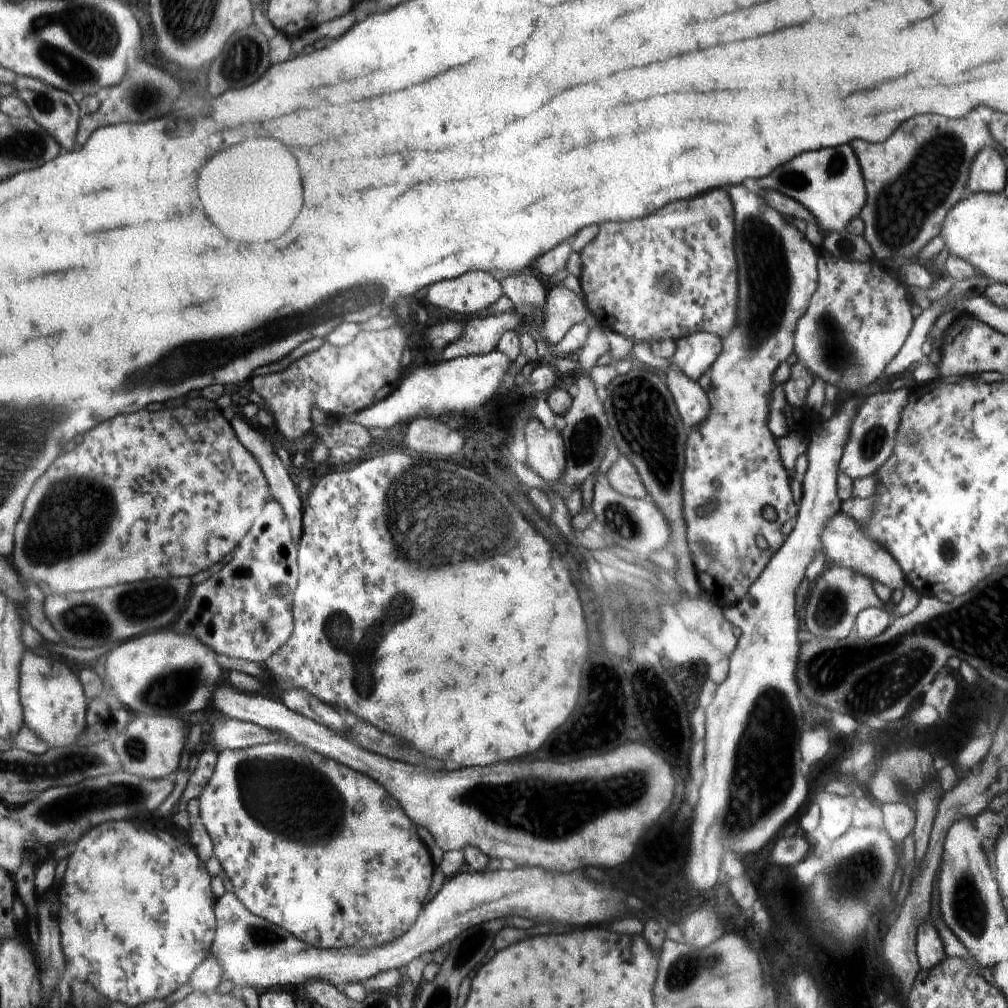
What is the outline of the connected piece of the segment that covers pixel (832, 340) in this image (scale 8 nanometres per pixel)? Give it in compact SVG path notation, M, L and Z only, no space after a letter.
M824 245L820 246L818 252L819 256L819 286L818 290L815 291L811 304L804 312L804 316L799 320L797 327L795 328L795 344L796 344L796 356L795 361L808 364L808 370L814 376L822 378L826 384L832 384L836 386L838 390L848 390L848 392L858 392L864 386L870 386L870 384L876 382L880 375L886 371L886 367L892 362L892 359L906 346L907 339L910 338L912 330L912 314L910 314L910 300L906 300L908 296L902 294L906 292L906 283L902 284L900 278L892 278L888 274L888 270L884 270L884 266L880 266L878 262L856 262L840 259L829 253L825 249Z

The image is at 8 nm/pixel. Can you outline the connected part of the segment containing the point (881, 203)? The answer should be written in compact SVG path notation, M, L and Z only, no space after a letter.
M972 110L972 116L950 120L936 114L914 116L892 136L892 140L883 143L852 140L852 148L856 153L867 190L866 204L860 211L860 218L864 222L863 237L870 245L875 257L879 259L893 259L901 264L908 261L908 256L916 256L934 236L943 231L944 223L953 207L962 200L968 170L974 162L974 156L983 148L996 145L993 136L988 132L988 126L980 120L980 114Z

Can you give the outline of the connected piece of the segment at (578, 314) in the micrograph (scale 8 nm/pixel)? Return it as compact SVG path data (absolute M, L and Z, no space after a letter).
M562 283L547 291L546 322L542 334L548 344L558 344L574 324L584 323L586 310L582 299Z

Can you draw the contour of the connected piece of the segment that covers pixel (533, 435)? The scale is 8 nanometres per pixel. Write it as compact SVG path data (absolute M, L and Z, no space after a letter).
M534 414L529 416L524 430L527 466L549 484L560 482L567 464L564 440L560 432L544 428Z

